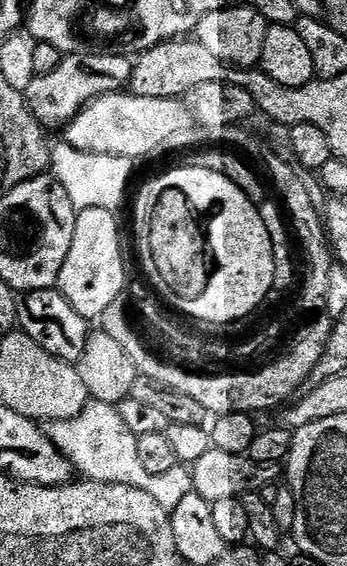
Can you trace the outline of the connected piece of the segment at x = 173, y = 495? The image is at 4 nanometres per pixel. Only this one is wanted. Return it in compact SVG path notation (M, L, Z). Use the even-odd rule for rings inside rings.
M89 400L88 406L74 415L74 419L47 422L46 432L54 447L58 447L58 451L81 478L138 487L154 495L154 499L158 499L158 503L162 503L162 507L169 511L178 507L178 503L182 503L182 499L193 492L191 472L183 464L178 463L166 471L166 475L150 475L150 471L142 467L142 459L138 459L136 436L130 427L126 427L126 423L122 423L122 415L115 405Z

